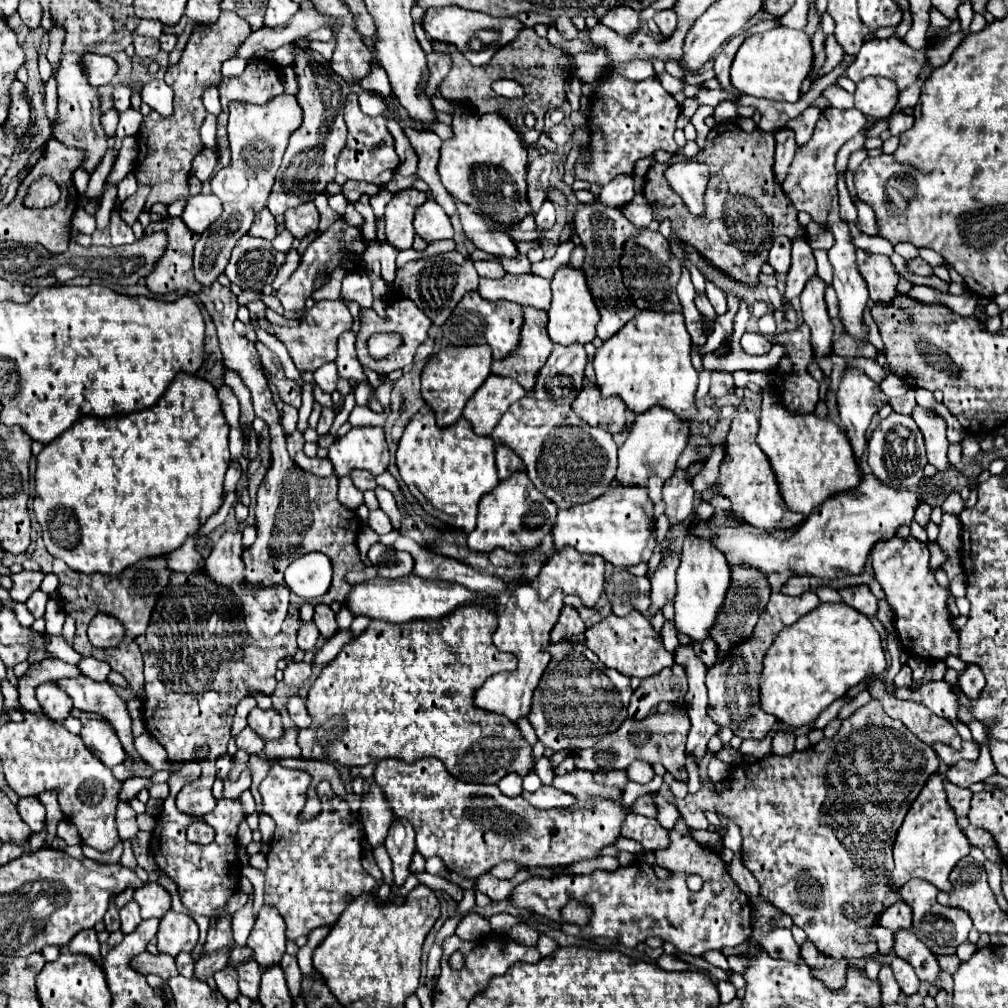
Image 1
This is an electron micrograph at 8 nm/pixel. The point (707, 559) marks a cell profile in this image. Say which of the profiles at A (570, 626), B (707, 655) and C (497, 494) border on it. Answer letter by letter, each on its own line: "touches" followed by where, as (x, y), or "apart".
A: apart
B: touches (701, 641)
C: apart

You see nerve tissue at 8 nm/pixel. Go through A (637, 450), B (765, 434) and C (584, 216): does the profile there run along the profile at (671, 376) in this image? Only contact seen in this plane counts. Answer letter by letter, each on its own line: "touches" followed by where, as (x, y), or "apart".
A: touches (668, 409)
B: apart
C: touches (622, 326)

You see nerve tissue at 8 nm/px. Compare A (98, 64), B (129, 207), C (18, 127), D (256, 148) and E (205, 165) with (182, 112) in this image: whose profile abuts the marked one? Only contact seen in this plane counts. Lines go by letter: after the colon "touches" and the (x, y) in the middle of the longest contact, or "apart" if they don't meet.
A: apart
B: touches (148, 194)
C: apart
D: apart
E: touches (194, 157)

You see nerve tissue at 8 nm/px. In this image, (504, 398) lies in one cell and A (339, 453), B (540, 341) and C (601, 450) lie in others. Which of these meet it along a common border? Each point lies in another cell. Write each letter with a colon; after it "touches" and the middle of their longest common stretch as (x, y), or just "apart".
A: apart
B: touches (512, 379)
C: touches (506, 411)

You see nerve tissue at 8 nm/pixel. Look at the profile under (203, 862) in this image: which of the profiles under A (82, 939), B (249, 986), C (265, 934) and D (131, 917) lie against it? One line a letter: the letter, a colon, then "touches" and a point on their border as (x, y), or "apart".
A: apart
B: touches (244, 961)
C: touches (250, 950)
D: apart

